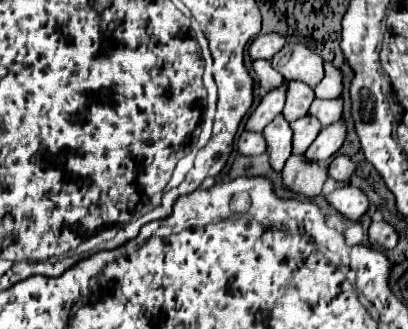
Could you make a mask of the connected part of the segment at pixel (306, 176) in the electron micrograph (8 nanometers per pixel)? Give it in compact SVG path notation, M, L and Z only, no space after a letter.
M290 155L286 167L282 169L282 177L288 189L302 193L306 197L314 197L322 191L328 173L322 165L308 161L304 155Z

